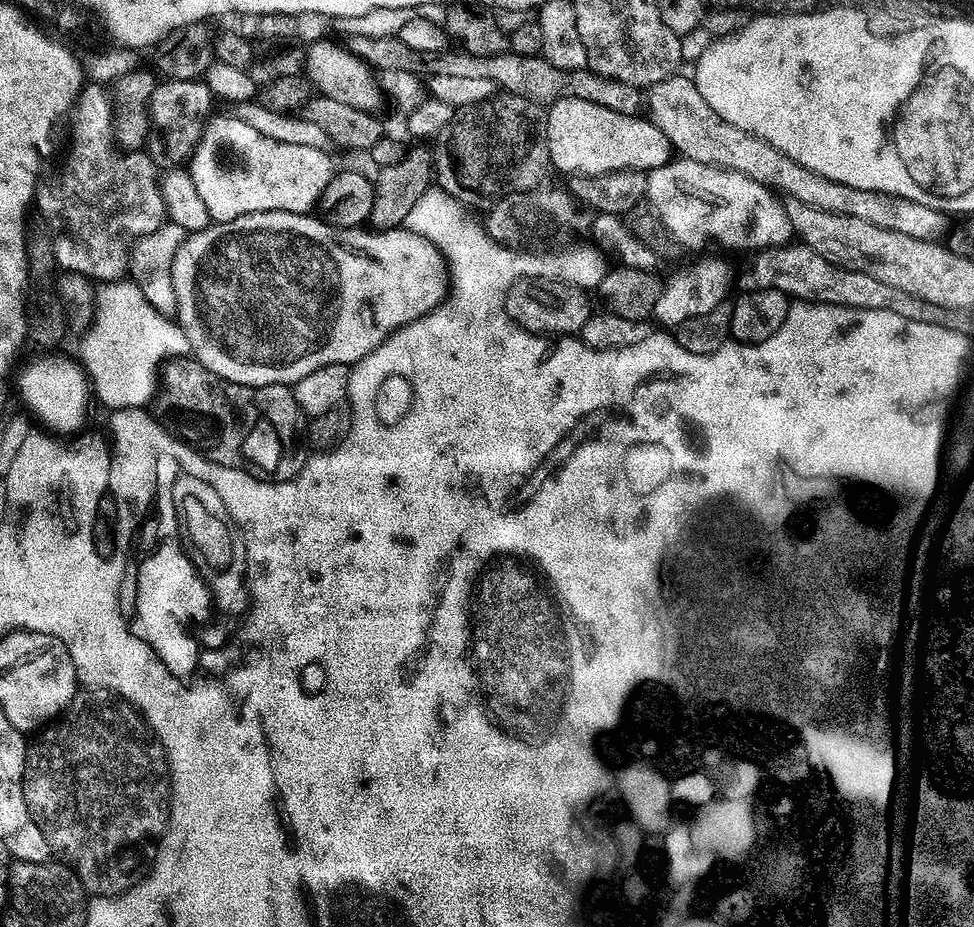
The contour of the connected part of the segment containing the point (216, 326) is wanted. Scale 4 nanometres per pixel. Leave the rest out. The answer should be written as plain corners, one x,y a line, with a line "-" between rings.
251,212
233,220
209,223
207,228
185,237
180,250
174,258
172,281
176,295
175,319
185,341
192,343
195,359
205,364
214,374
235,384
246,386
266,386
267,384
297,384
310,370
327,364
357,364
366,354
391,336
397,328
425,316
431,308
436,308
450,291
448,263
444,256
426,238
408,231
407,227
365,230
359,228
336,228
316,214
302,212

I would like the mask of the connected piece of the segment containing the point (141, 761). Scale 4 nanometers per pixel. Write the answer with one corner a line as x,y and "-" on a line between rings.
88,688
77,691
76,697
68,705
66,711
55,722
49,723
28,746
28,757
24,763
24,797
28,808
36,820
36,825
42,830
44,840
49,849
56,852
61,861
67,864
76,877
84,883
85,893
96,898
111,898
127,892
136,883
141,875
140,867
144,859
149,859
154,845
163,837
170,828
170,773
168,770
168,756
160,741
156,739
155,732
148,727
143,716
116,692
108,688

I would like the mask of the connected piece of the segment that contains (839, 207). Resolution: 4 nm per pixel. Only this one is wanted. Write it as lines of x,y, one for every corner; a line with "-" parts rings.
682,75
668,76
664,81
649,87
646,92
646,108
647,111
652,111
651,119
664,131
671,147
680,151
677,153
683,159
712,164
715,168
729,168
738,174
746,174
746,178
754,178
754,182
765,184
777,194
793,196
798,202
816,211
862,218
863,221
885,230
898,231
914,238
926,240
933,235
932,232
947,230
949,217
941,209
926,206
924,201
911,195
895,196
874,190
858,190
854,186
846,186
842,182
834,182
830,178
820,176
806,166
794,162
770,142
714,114
706,98
698,94
695,79
688,77
687,80

